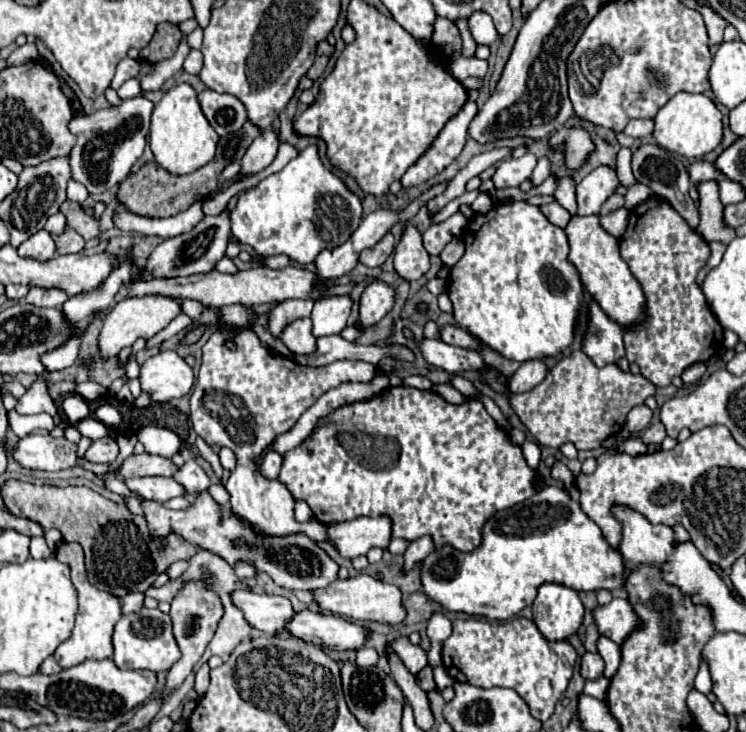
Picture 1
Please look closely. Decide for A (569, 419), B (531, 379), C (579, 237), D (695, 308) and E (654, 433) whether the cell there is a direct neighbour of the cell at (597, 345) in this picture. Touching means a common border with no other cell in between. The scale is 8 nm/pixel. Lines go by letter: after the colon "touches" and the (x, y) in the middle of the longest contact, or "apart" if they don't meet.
A: touches (593, 362)
B: apart
C: touches (608, 316)
D: touches (624, 344)
E: apart

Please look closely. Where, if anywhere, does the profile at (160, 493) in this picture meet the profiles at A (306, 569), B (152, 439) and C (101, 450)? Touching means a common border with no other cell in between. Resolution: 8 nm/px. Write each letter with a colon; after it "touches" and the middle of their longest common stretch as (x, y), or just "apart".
A: touches (151, 499)
B: apart
C: apart

